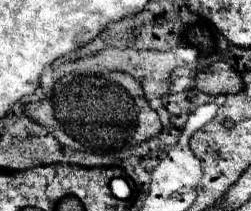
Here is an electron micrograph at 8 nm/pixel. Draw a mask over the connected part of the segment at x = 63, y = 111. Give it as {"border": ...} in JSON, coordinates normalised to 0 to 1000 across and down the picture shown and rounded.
{"border":[[[502,346],[263,355],[223,393],[199,469],[120,488],[104,536],[143,583],[175,592],[247,687],[295,716],[390,735],[558,687],[645,621],[629,536],[606,536],[566,403],[526,384]]]}

